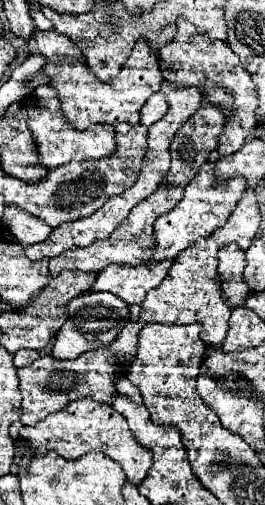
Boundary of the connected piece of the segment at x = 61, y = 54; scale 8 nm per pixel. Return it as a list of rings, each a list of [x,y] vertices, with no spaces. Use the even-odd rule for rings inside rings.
[[[37,31],[31,37],[31,41],[27,41],[27,51],[29,53],[39,51],[47,57],[47,65],[43,67],[43,71],[51,75],[51,87],[59,91],[63,115],[75,129],[87,129],[97,123],[101,125],[117,125],[123,121],[129,125],[139,123],[141,107],[155,91],[159,91],[159,85],[163,81],[157,55],[151,53],[147,41],[135,43],[135,55],[131,55],[133,59],[129,57],[119,77],[111,79],[109,83],[99,81],[87,69],[87,61],[83,61],[83,53],[79,53],[79,47],[59,33]]]

